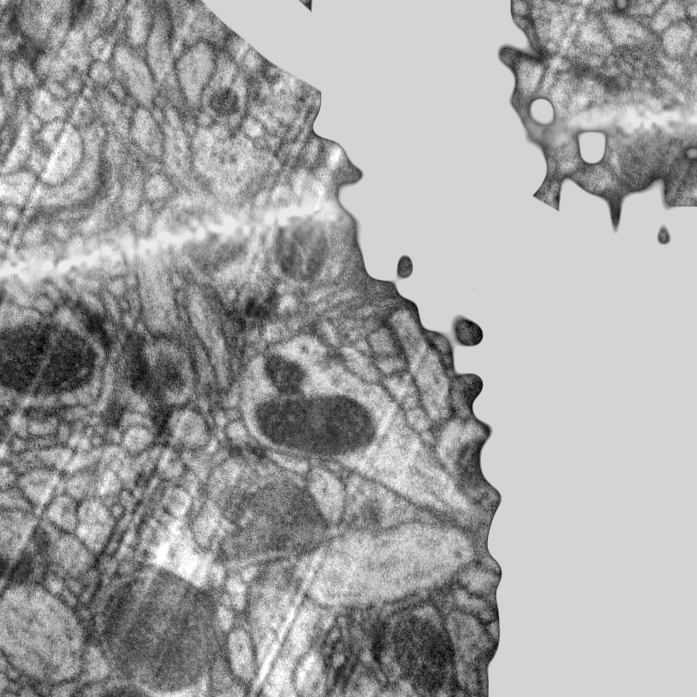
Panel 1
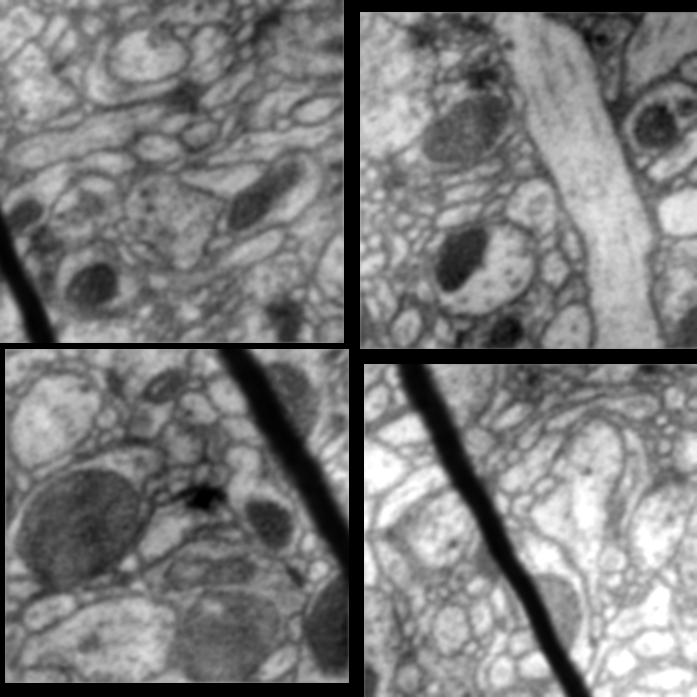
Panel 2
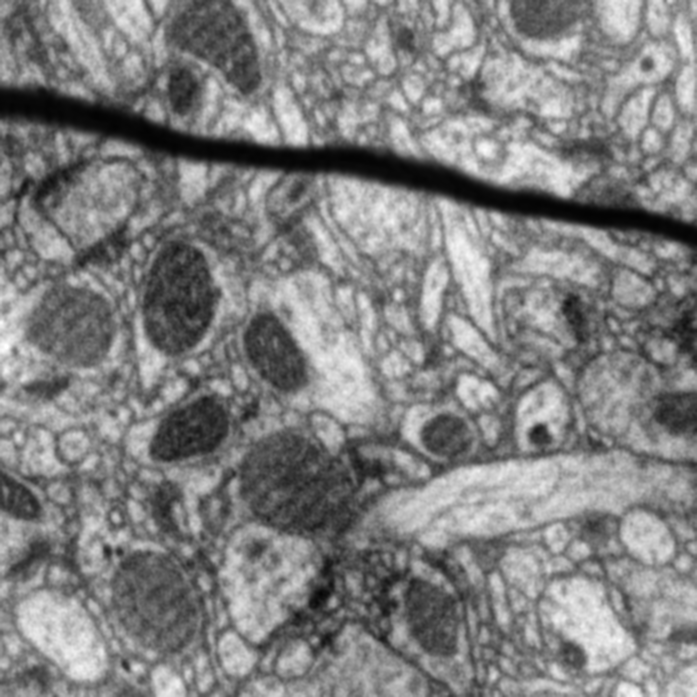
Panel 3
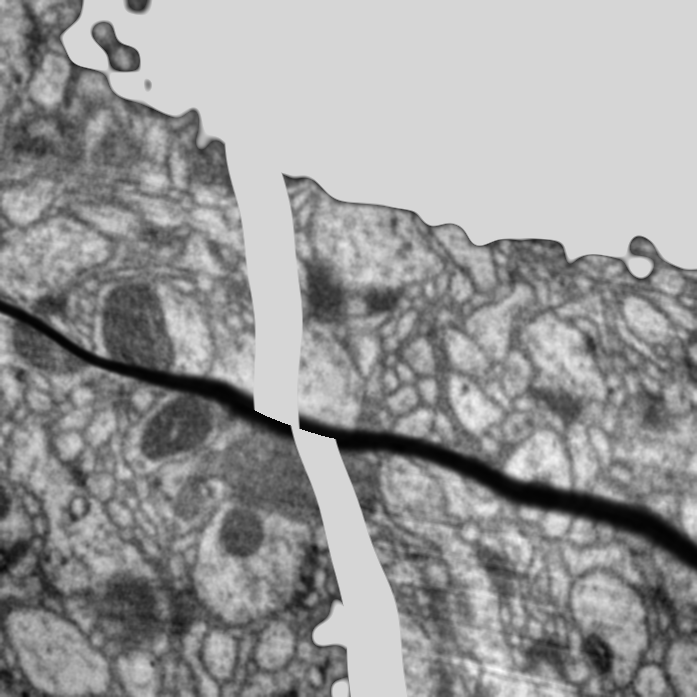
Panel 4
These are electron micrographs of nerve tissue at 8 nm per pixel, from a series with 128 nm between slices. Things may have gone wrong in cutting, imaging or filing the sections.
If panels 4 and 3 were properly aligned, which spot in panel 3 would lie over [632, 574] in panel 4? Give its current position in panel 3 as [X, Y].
[605, 594]

